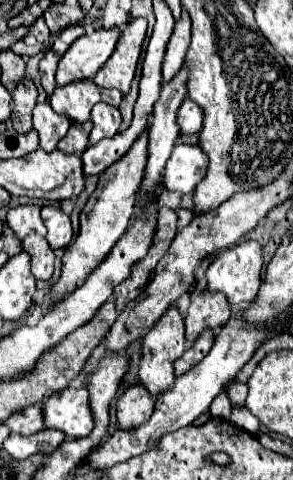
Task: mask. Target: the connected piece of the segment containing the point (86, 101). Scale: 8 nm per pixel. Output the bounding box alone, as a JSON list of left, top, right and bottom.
[50,79,122,123]

